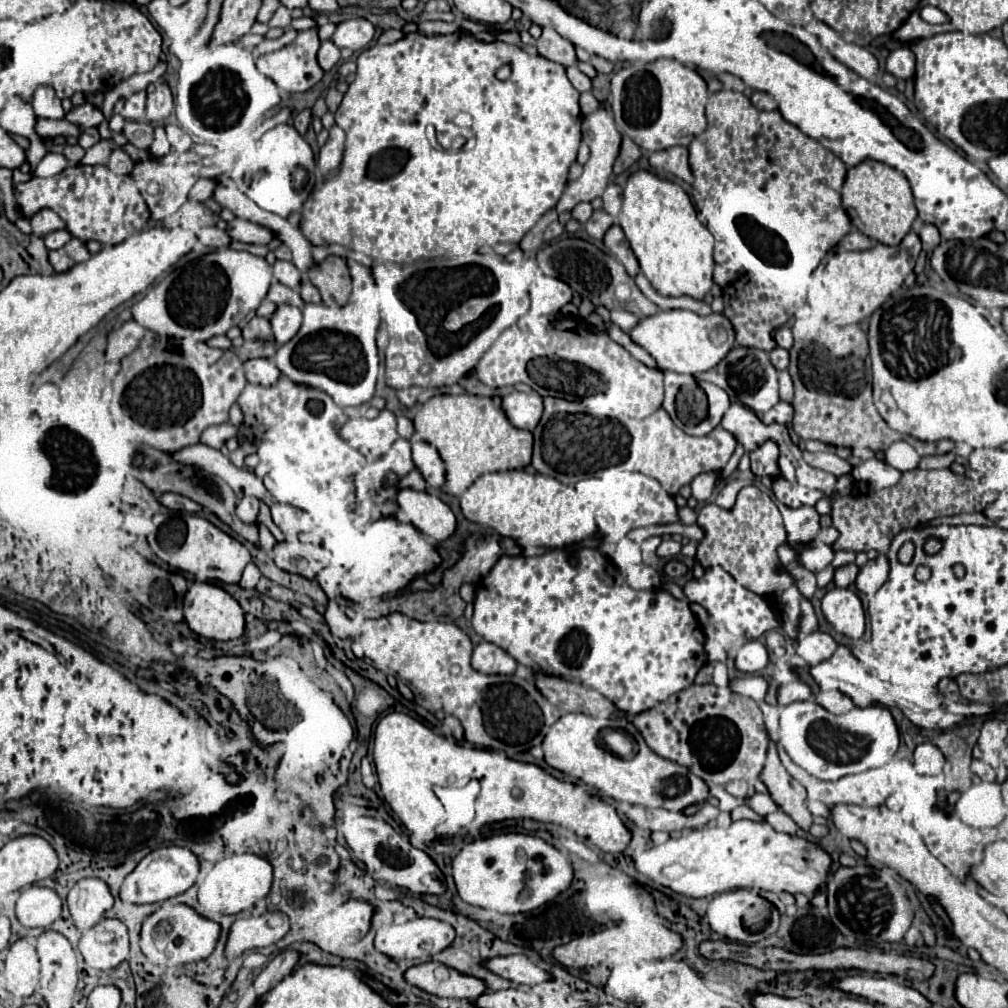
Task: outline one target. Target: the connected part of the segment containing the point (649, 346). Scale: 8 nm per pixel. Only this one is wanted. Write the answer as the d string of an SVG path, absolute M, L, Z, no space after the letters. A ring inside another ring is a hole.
M686 309L658 311L652 317L640 319L626 333L636 345L644 347L656 359L660 369L688 373L688 375L716 367L728 355L730 347L734 347L734 329L730 327L730 321L718 313L702 317Z

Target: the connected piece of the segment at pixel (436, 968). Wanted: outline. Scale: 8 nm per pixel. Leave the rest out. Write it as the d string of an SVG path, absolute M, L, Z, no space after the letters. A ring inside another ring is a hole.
M430 961L420 963L410 969L406 969L404 979L436 997L456 997L456 999L476 999L484 993L486 985L470 975L462 975L456 969L446 967L444 963Z

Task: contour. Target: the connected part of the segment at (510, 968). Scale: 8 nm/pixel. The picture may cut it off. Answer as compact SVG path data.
M506 955L506 957L492 957L482 963L488 971L512 981L512 983L526 983L526 985L536 985L550 975L536 967L526 955Z

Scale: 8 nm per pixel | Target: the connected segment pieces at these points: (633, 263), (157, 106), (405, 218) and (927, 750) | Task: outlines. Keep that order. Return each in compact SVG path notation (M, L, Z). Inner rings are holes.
M614 223L614 225L606 231L606 235L604 235L604 245L618 257L618 261L626 267L628 275L634 277L634 275L638 273L638 261L636 261L630 245L628 245L628 241L626 241L626 235L624 235L624 231L622 231L622 227L620 227L618 223Z
M160 83L152 93L148 93L148 101L146 101L146 119L148 121L162 121L172 113L174 107L174 99L172 93L168 89L166 83Z
M420 31L416 33L406 33L400 41L392 43L392 45L372 45L366 51L362 51L356 59L358 69L356 69L356 79L350 83L348 91L344 93L344 99L338 107L338 111L334 113L336 117L336 125L346 133L346 151L344 151L344 159L342 165L336 173L330 175L317 176L316 187L310 195L310 199L306 199L306 203L302 205L302 233L306 235L306 239L310 239L312 245L344 245L352 251L360 251L366 253L370 257L388 261L388 263L412 263L420 259L440 259L445 256L468 255L475 252L475 263L482 261L486 253L494 253L497 255L509 254L513 249L519 246L520 239L536 225L536 221L550 211L564 187L566 187L566 179L568 179L568 169L570 165L576 161L576 153L582 141L582 131L580 131L580 93L572 87L572 83L566 77L566 69L560 63L554 63L546 57L534 57L528 55L524 49L520 49L518 45L510 45L504 41L492 41L492 43L484 43L474 39L470 33L466 31L456 31L450 35L424 35ZM504 63L512 65L512 75L506 81L498 81L496 79L496 71L498 67L502 67ZM466 111L472 115L474 125L468 129L456 129L456 125L452 123L452 119L460 113ZM434 125L438 127L438 145L434 147L434 143L426 137L426 127Z
M922 743L914 751L914 767L920 775L938 775L944 767L944 755L934 743Z

